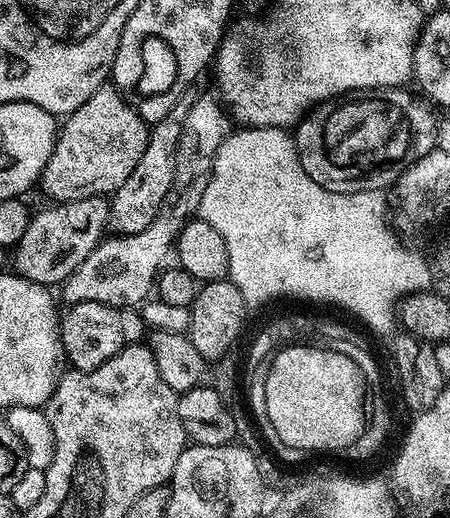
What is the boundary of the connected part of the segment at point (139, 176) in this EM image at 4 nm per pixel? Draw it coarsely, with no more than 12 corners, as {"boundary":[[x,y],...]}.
{"boundary":[[187,107],[151,125],[130,178],[111,193],[113,233],[146,230],[174,182]]}

